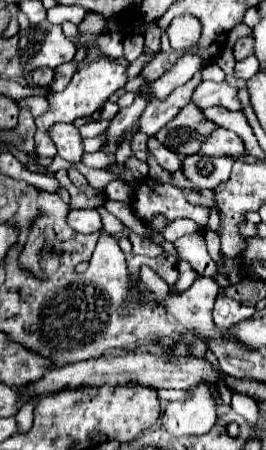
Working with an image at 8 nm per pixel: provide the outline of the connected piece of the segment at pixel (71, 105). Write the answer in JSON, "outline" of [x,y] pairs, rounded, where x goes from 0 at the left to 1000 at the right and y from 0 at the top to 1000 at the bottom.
{"outline":[[[308,71],[293,76],[293,98],[301,98],[301,102],[323,102],[323,107],[368,107],[376,129],[353,133],[353,138],[338,138],[338,142],[301,147],[301,151],[278,160],[278,169],[263,173],[256,191],[248,191],[233,204],[188,209],[188,213],[173,218],[173,222],[188,227],[188,244],[180,244],[173,253],[158,253],[158,258],[135,262],[135,338],[143,338],[150,347],[188,347],[188,351],[211,347],[211,324],[203,324],[188,298],[180,298],[203,276],[226,276],[226,271],[271,276],[286,262],[346,258],[361,244],[383,244],[383,236],[398,231],[398,222],[406,222],[429,204],[444,204],[451,196],[466,196],[466,187],[474,187],[474,147],[451,147],[451,142],[436,138],[436,129],[391,120],[391,116],[376,111],[361,84],[368,84],[368,76],[308,76]]]}

